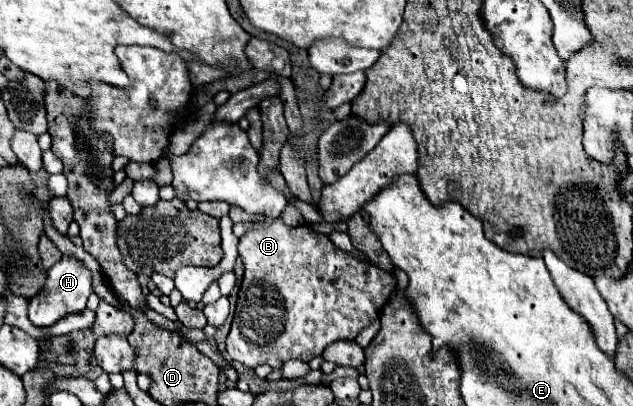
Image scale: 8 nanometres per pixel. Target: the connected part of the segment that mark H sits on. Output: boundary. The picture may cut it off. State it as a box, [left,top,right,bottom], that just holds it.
[28,257,92,327]

